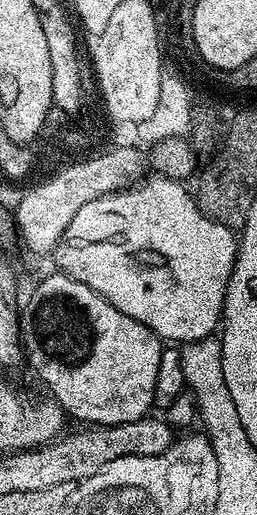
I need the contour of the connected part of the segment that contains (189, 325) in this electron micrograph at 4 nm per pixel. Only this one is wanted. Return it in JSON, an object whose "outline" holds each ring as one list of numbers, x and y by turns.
{"outline":[[148,176,129,189,118,190,116,193,107,194,98,200,90,200,90,204,85,204,74,216,74,220,68,225,64,235,60,237,54,251,56,262,60,265,57,267,63,273,68,274,82,284,86,284,86,288,98,292,98,296,102,296,110,304,114,304,114,308,118,308,118,312,126,312,126,316,130,316,130,320,138,320,138,324,146,324,146,328,153,330,160,339,168,341,169,338,172,341,169,343,172,344,197,342,203,338,211,338,217,333,222,322,224,297,226,296,226,288,232,275,232,269,236,263,238,249,238,238,234,230,222,222,207,218,199,210,199,204,196,202,193,191,191,189,188,191,184,186,187,185,183,181,174,178]]}

